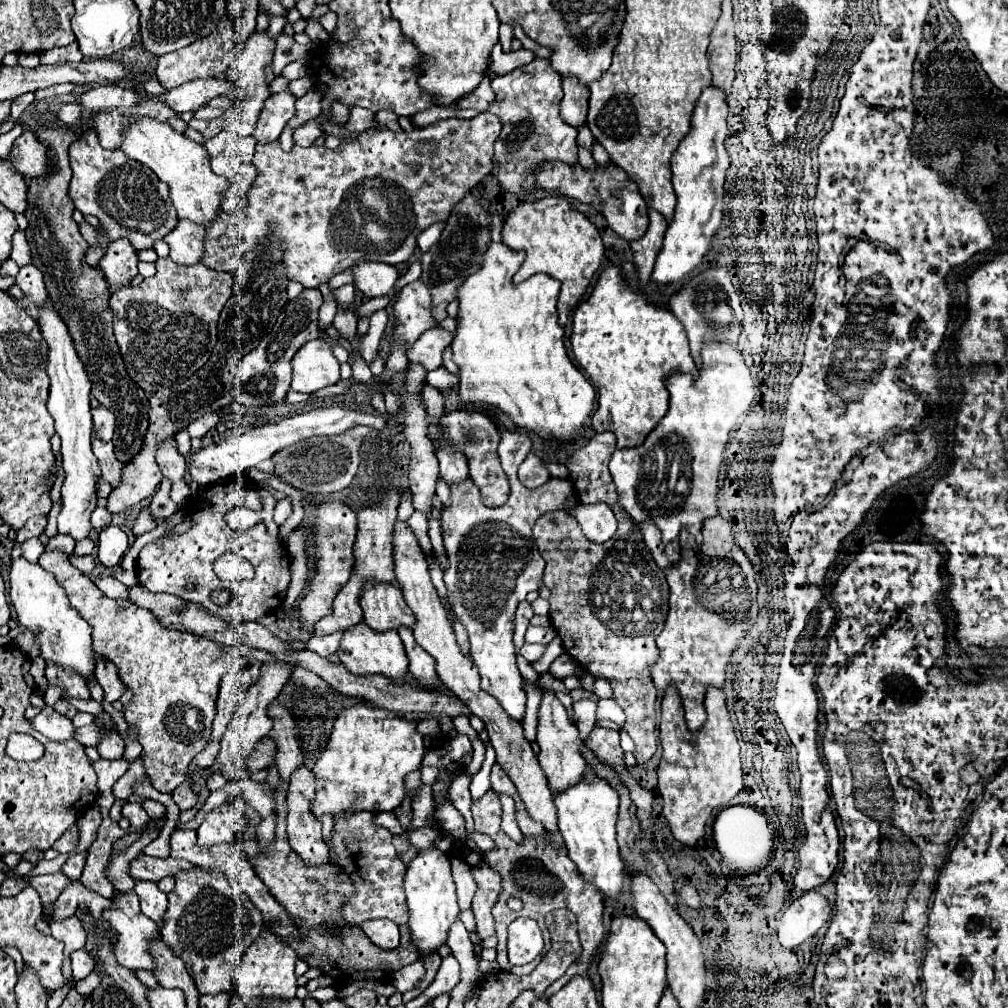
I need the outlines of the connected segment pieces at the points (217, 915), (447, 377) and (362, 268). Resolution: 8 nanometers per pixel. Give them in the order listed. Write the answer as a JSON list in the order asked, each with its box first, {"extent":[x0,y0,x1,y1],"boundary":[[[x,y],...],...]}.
[{"extent":[161,870,263,994],"boundary":[[[199,870],[199,872],[177,872],[177,886],[167,894],[169,906],[163,914],[161,938],[173,950],[177,958],[181,958],[187,966],[189,976],[195,980],[197,990],[201,994],[217,994],[217,992],[233,992],[235,990],[235,968],[245,956],[247,948],[255,942],[263,928],[263,914],[249,900],[245,892],[237,892],[231,888],[229,880],[215,870]]]},{"extent":[427,368,457,388],"boundary":[[[437,368],[435,372],[427,372],[427,382],[435,388],[451,388],[451,386],[457,386],[457,376],[455,374],[449,374],[445,368]]]},{"extent":[353,262,399,298],"boundary":[[[359,262],[353,266],[355,272],[355,286],[369,298],[375,296],[393,296],[395,282],[399,272],[395,266],[379,264],[379,262]]]}]

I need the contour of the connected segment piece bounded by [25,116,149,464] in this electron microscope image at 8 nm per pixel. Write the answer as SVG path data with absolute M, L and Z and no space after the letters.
M37 116L35 136L39 138L39 142L47 146L49 156L53 156L51 158L53 166L49 176L27 180L29 208L25 216L29 220L29 228L25 230L25 234L31 246L33 264L39 266L39 270L43 272L49 290L49 300L69 328L77 356L83 362L93 386L91 396L95 396L101 402L101 406L109 408L117 418L117 428L113 436L115 454L123 464L127 464L129 458L133 458L139 452L139 446L143 444L143 434L147 430L149 400L147 394L125 372L119 346L113 334L113 312L109 308L109 298L111 298L109 282L103 276L101 268L83 262L89 244L81 236L75 220L71 218L73 214L73 202L69 196L71 168L67 156L67 150L77 136L61 128L55 118L43 118L43 116Z

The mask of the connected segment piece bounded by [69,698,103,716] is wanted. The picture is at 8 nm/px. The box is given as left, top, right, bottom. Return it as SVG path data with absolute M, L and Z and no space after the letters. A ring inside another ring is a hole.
M69 698L69 702L77 708L77 710L83 710L83 712L89 712L93 716L99 716L103 714L103 706L95 700L75 700L75 698Z

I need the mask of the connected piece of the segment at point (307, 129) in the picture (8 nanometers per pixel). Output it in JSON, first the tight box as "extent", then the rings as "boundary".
{"extent":[293,118,321,146],"boundary":[[[319,118],[309,120],[307,124],[303,124],[301,128],[297,128],[297,130],[293,132],[293,140],[295,140],[297,146],[311,146],[319,136],[321,136]]]}

